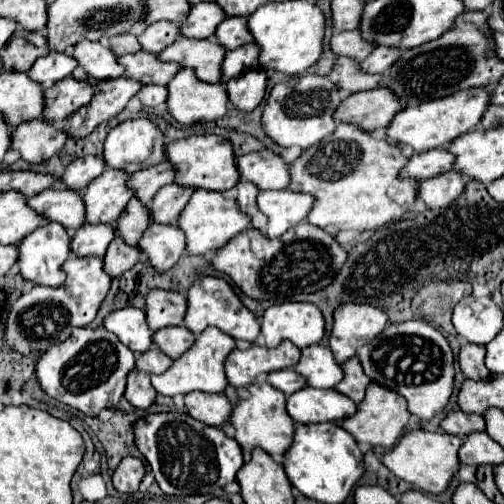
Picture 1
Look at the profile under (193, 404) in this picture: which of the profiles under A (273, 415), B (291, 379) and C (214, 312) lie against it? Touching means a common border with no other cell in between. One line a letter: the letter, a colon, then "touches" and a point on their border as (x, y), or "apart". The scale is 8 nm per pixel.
A: touches (230, 412)
B: apart
C: apart

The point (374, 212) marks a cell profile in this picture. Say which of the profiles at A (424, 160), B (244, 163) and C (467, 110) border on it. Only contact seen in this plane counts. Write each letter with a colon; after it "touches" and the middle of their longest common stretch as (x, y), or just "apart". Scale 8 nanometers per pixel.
A: touches (408, 176)
B: touches (290, 175)
C: touches (390, 140)

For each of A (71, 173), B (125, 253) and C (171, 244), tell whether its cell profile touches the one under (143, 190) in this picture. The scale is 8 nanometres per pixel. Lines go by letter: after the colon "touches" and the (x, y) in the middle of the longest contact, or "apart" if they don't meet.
A: apart
B: apart
C: apart

